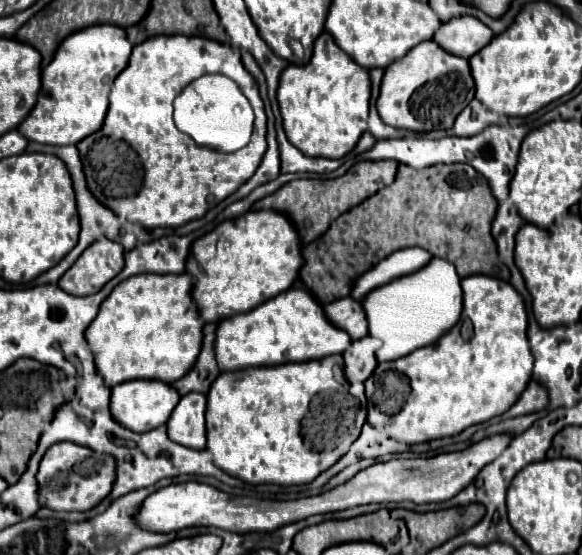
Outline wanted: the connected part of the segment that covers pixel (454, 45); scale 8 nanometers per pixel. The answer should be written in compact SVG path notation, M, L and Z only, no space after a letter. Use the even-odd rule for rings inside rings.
M474 16L452 18L450 22L442 24L434 34L434 40L444 50L450 50L452 54L458 54L462 58L474 56L492 38L494 38L494 32Z

